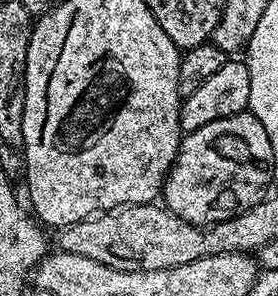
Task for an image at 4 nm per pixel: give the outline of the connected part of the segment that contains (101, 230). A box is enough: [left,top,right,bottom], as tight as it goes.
[57,206,200,272]

